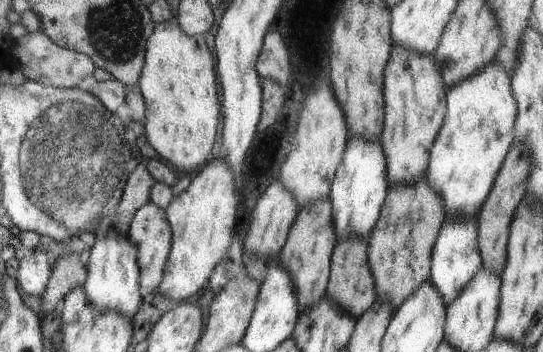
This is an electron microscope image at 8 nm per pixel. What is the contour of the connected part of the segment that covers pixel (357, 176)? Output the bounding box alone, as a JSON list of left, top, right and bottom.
[331,136,389,240]

